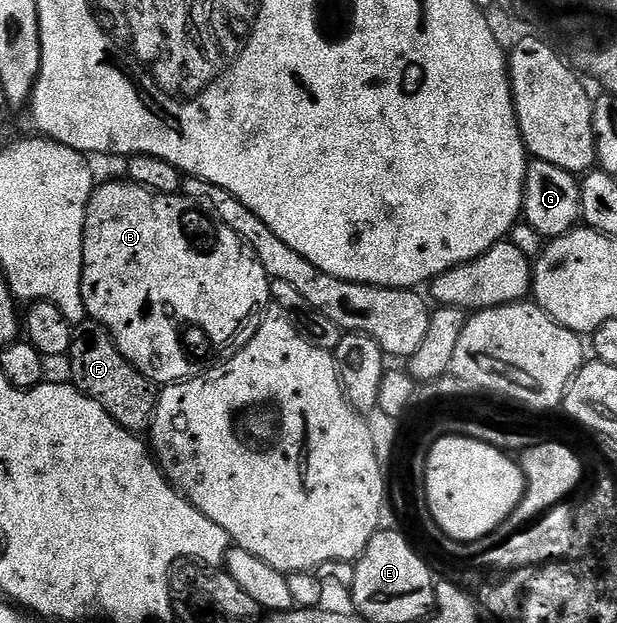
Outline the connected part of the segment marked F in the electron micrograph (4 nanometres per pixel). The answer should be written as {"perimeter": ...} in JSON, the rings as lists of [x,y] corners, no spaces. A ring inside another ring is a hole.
{"perimeter":[[[83,321],[74,327],[74,340],[68,356],[73,386],[92,401],[104,405],[104,409],[124,429],[142,433],[153,424],[156,406],[156,387],[143,377],[120,353],[106,328],[93,321]]]}

